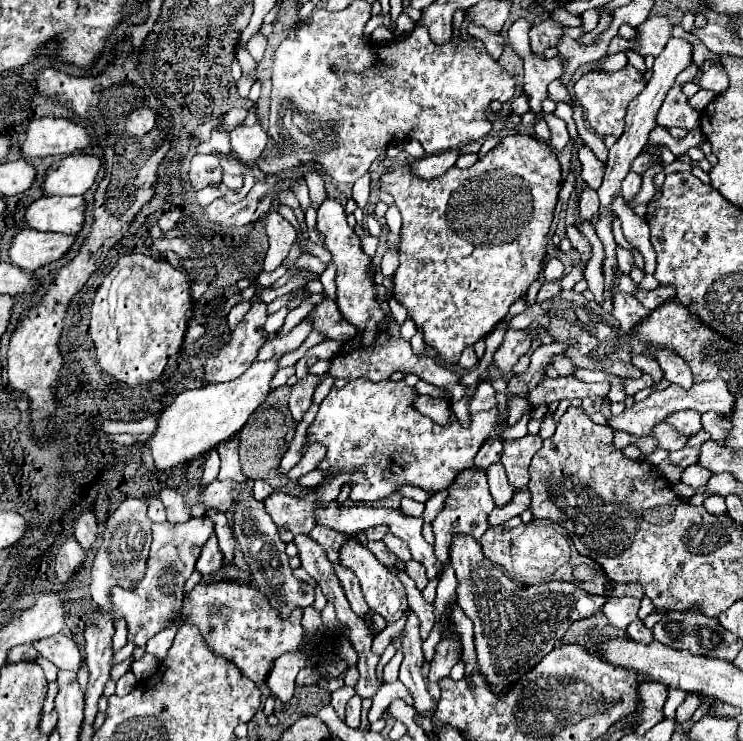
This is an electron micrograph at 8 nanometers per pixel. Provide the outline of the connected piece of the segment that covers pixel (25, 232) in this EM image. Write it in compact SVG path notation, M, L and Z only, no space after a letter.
M33 228L19 230L9 244L9 260L23 270L37 270L53 260L59 260L69 246L73 236L59 232L39 232Z

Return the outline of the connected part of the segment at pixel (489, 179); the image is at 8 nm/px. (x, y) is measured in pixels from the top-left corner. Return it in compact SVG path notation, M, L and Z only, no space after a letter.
M513 134L513 136L505 136L491 152L487 152L483 156L483 160L477 160L471 168L449 168L445 174L441 174L435 180L421 180L417 176L411 176L407 166L399 166L393 172L387 172L381 176L381 190L389 192L395 198L395 204L403 216L403 226L401 226L401 244L399 244L399 268L395 272L395 300L399 300L407 310L409 316L415 320L417 326L423 328L423 336L425 336L425 344L431 346L435 350L435 354L449 364L457 364L461 352L465 346L475 344L479 338L487 336L507 314L509 306L529 288L529 284L533 280L539 278L539 272L543 268L543 258L545 258L545 246L547 246L547 234L551 228L551 220L553 220L553 210L555 210L555 202L557 202L557 194L561 190L561 166L557 156L553 154L553 150L533 138L533 136L525 136L525 134Z

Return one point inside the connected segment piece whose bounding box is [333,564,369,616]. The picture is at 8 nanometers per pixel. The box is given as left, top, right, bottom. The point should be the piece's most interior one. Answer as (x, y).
(350, 584)

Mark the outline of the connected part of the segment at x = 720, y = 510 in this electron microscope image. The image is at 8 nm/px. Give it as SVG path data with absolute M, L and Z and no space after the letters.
M719 494L711 495L703 502L705 509L713 515L723 515L727 512L725 498Z

